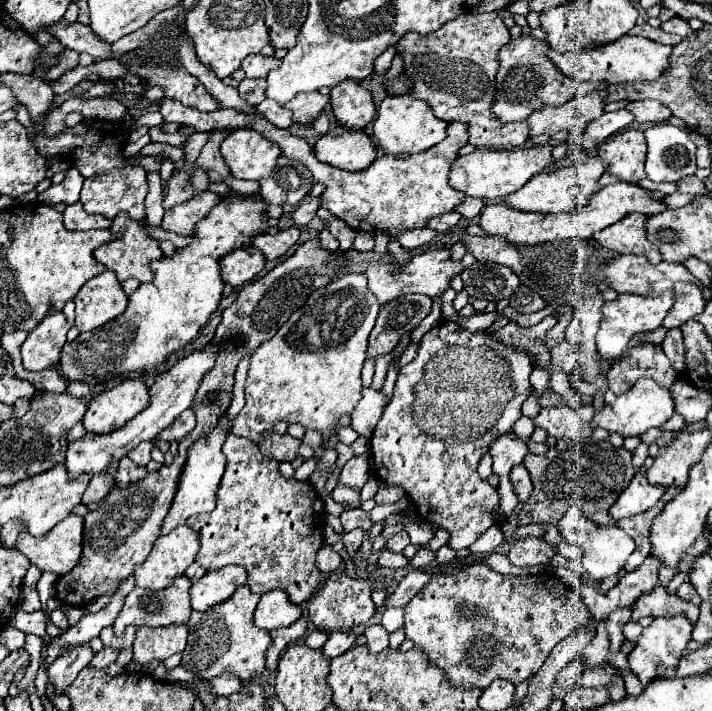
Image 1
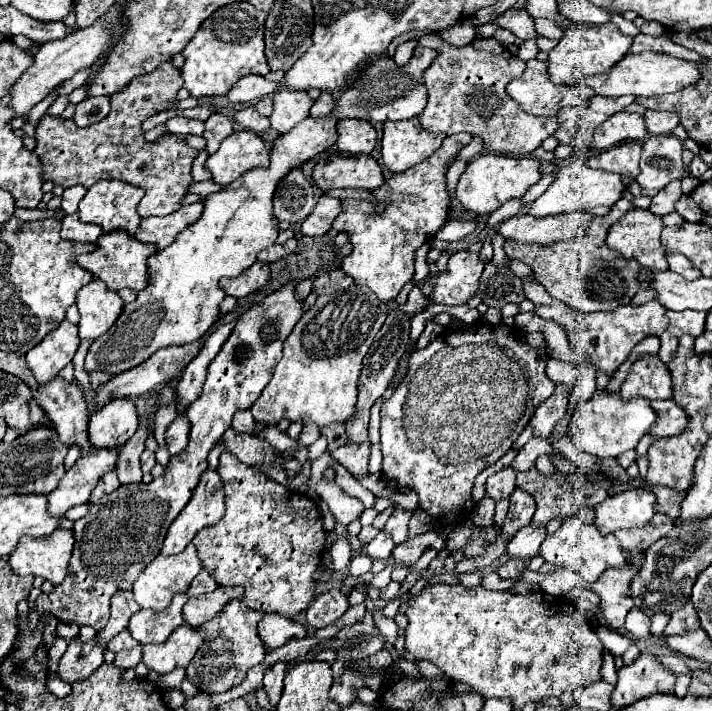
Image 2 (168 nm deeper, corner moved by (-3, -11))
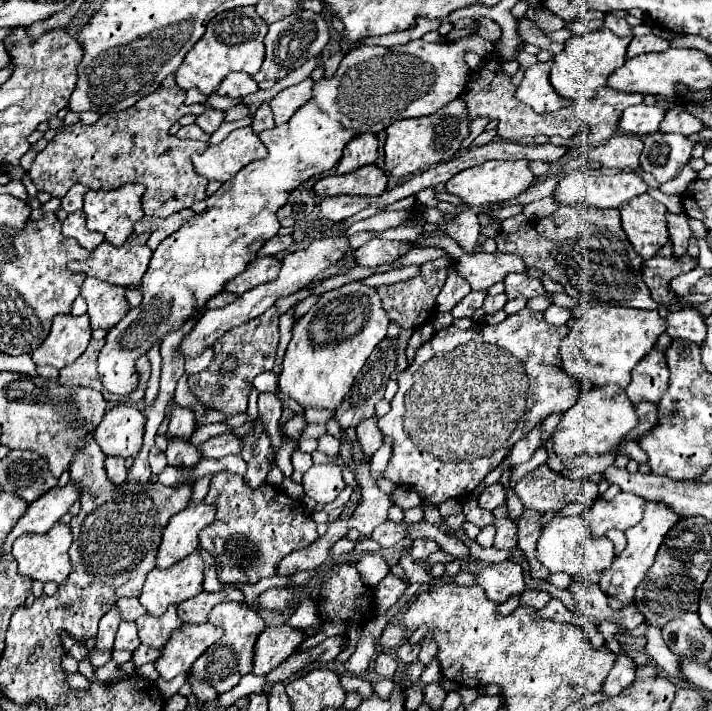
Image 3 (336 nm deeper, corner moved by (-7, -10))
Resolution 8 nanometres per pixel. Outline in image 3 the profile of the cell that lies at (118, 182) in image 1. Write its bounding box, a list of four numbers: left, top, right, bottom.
[84,184,144,246]

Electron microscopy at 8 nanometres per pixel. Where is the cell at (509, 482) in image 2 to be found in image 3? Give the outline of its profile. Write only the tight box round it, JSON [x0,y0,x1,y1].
[478,482,506,512]

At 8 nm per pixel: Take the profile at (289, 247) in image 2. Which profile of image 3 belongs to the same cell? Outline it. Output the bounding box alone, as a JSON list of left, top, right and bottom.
[258,236,292,256]

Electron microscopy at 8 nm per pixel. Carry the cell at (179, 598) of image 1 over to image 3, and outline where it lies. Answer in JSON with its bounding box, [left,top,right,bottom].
[136,606,182,650]

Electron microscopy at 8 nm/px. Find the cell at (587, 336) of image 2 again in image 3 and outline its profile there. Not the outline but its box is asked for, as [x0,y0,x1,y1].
[560,302,666,388]

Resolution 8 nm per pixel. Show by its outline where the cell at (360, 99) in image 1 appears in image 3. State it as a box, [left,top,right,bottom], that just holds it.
[336,134,378,174]

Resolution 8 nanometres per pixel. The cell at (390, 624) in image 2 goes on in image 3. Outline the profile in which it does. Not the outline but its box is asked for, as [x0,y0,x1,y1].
[397,644,420,665]

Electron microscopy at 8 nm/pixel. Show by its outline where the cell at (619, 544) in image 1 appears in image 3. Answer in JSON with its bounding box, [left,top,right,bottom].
[538,516,614,576]

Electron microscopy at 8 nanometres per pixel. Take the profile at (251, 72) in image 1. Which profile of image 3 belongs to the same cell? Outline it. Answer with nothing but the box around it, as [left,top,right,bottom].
[216,72,258,98]

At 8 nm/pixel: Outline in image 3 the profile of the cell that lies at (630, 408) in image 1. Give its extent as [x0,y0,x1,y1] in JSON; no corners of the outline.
[554,386,638,460]

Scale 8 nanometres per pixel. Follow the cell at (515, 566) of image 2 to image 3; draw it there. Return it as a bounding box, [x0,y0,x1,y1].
[476,560,526,604]

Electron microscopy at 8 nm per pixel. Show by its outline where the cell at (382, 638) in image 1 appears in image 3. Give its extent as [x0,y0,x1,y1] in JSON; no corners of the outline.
[374,654,398,678]

